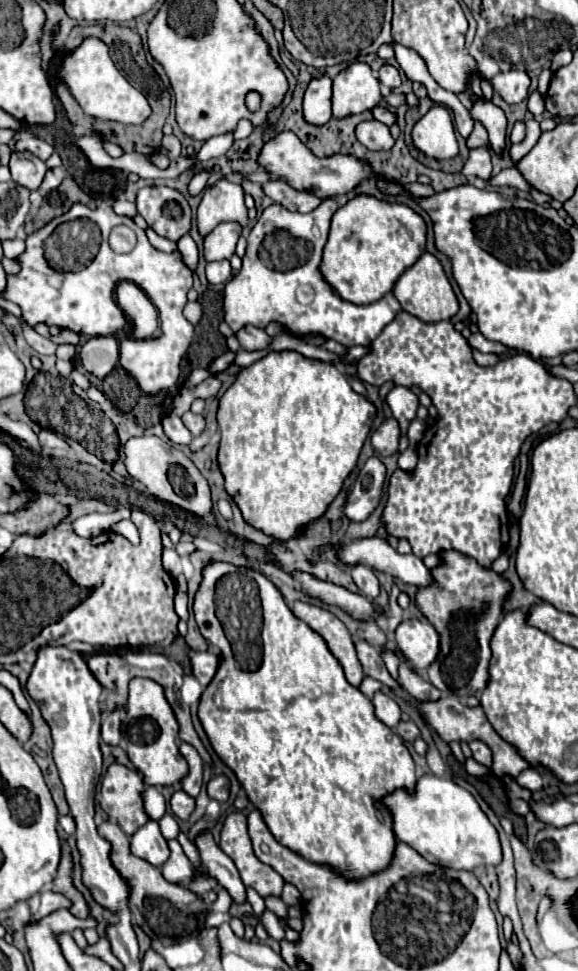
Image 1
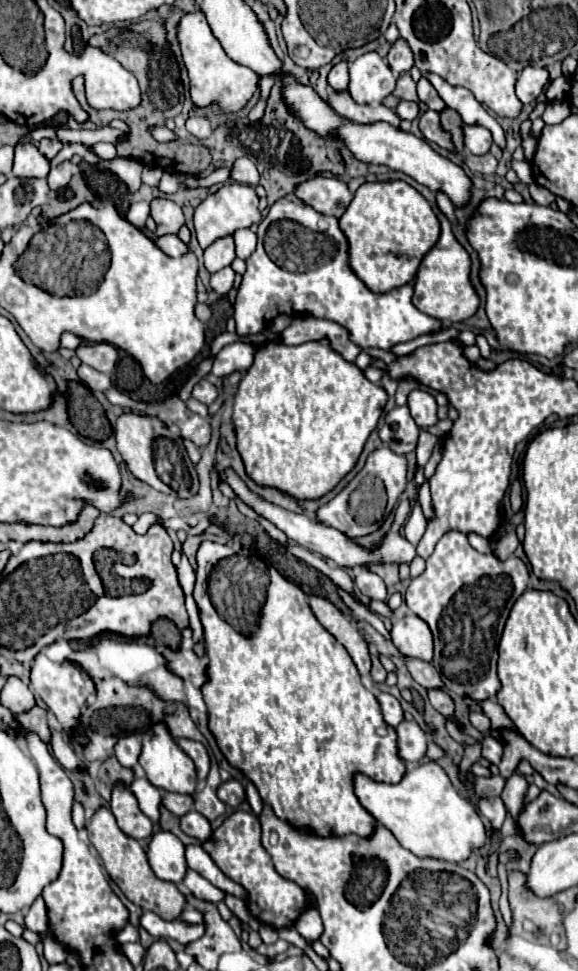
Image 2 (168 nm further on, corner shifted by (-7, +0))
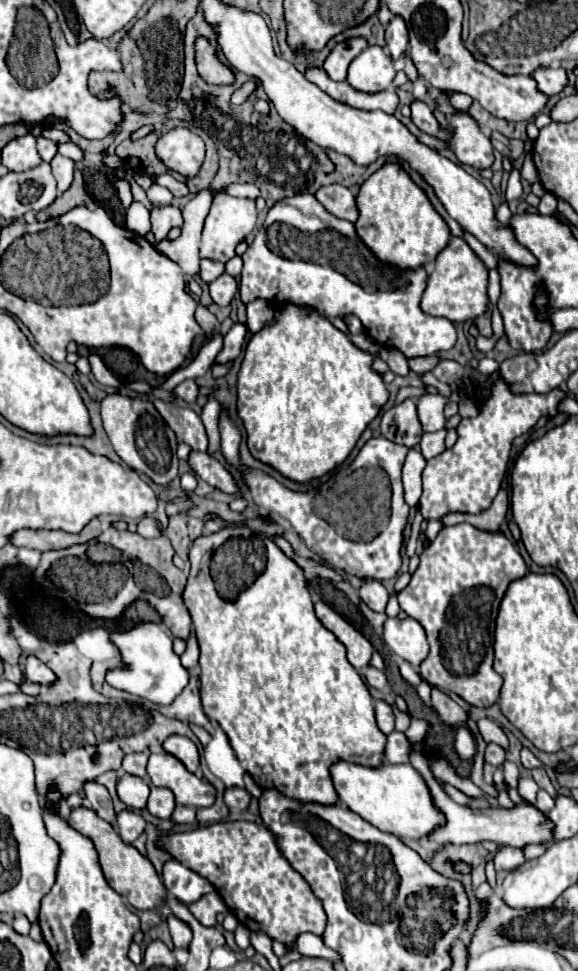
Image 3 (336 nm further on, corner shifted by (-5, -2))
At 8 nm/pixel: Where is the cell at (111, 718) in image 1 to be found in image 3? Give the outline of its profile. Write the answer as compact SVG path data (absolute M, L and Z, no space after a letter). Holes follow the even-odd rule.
M130 753L122 759L122 769L130 775L136 775L136 777L142 777L144 781L148 781L146 761L148 761L148 753Z

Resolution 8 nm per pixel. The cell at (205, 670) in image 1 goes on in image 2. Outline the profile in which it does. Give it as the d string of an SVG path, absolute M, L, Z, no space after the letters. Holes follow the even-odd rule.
M166 647L162 651L162 657L166 659L166 669L172 675L192 683L194 687L202 687L204 685L204 681L206 681L206 667L200 663L200 659L196 657L194 651L186 651L182 647L178 647L178 649Z

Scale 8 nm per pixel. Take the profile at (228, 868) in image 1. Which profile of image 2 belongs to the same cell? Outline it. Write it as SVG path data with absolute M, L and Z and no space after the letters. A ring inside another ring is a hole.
M188 811L186 815L180 817L180 829L190 835L196 837L198 841L206 841L212 835L212 827L206 821L204 815L200 815L198 811Z

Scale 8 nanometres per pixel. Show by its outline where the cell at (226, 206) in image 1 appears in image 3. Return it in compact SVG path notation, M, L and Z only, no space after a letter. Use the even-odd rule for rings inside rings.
M226 193L216 195L212 199L212 207L210 207L210 213L204 223L200 257L208 257L208 259L226 263L228 259L234 257L236 245L254 229L254 225L256 225L256 205L252 199L238 199L238 197L226 195Z

